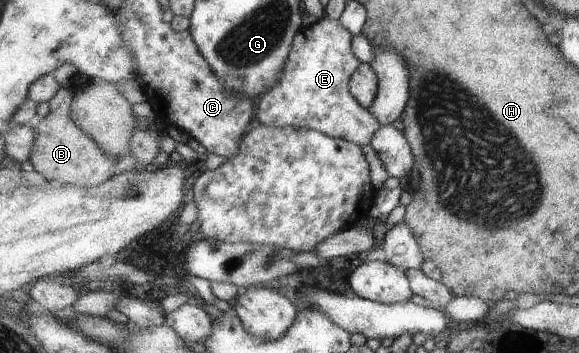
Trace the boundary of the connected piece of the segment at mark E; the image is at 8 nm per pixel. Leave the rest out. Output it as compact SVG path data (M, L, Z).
M328 16L298 32L280 82L256 101L259 122L274 127L314 129L361 147L370 146L382 124L351 92L350 79L362 64L352 52L352 38L352 32L339 19Z

